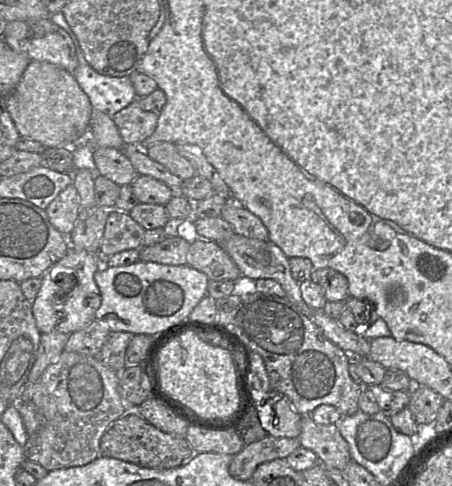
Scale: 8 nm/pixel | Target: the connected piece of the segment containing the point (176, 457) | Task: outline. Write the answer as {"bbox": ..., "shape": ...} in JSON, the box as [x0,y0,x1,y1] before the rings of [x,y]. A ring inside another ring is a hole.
{"bbox":[100,414,194,470],"shape":[[[124,414],[112,422],[100,441],[101,457],[119,459],[140,467],[168,470],[180,467],[194,458],[194,450],[185,437],[165,433],[139,414]]]}

